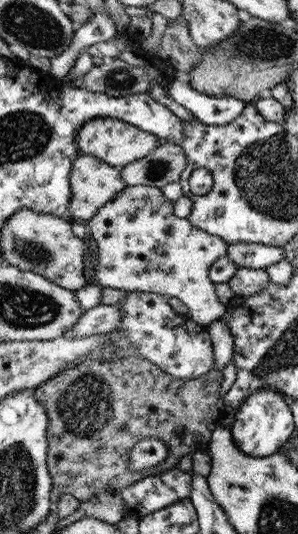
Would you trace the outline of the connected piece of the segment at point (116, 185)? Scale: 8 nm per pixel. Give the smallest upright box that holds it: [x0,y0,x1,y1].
[67,155,126,221]

